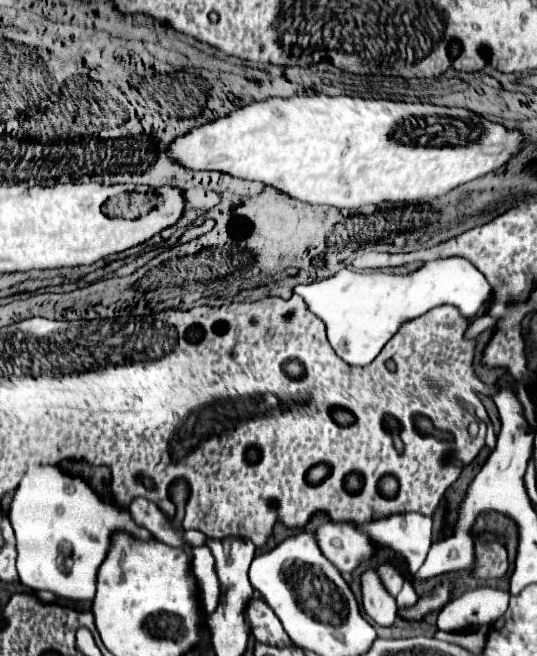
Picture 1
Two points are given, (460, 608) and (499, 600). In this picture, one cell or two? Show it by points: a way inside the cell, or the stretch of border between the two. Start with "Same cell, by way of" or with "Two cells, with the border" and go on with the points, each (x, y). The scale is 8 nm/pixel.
Same cell, by way of (467, 605)

